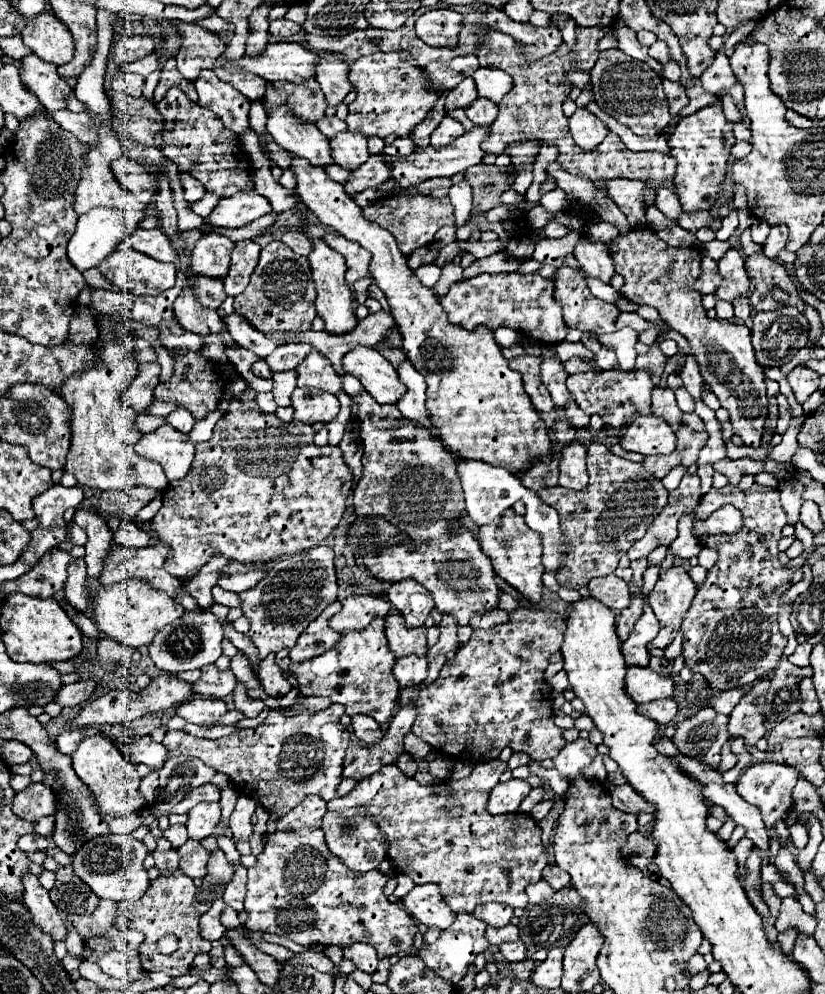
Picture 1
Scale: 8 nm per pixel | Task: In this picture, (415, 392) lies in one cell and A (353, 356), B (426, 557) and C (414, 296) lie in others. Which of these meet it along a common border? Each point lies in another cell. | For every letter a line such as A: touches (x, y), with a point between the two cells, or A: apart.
A: touches (401, 383)
B: touches (413, 424)
C: touches (425, 395)

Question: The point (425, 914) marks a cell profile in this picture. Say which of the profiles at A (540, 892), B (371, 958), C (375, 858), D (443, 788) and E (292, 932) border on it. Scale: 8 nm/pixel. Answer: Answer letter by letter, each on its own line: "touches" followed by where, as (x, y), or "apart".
A: apart
B: apart
C: apart
D: touches (440, 894)
E: touches (407, 912)

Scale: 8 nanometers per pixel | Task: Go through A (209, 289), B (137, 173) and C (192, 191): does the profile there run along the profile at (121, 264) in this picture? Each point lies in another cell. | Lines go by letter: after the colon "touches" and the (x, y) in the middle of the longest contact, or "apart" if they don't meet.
A: apart
B: apart
C: apart

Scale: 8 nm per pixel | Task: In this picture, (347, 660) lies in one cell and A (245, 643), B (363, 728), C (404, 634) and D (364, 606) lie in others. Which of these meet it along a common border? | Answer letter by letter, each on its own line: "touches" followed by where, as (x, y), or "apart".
A: apart
B: touches (368, 715)
C: touches (387, 641)
D: touches (364, 627)

